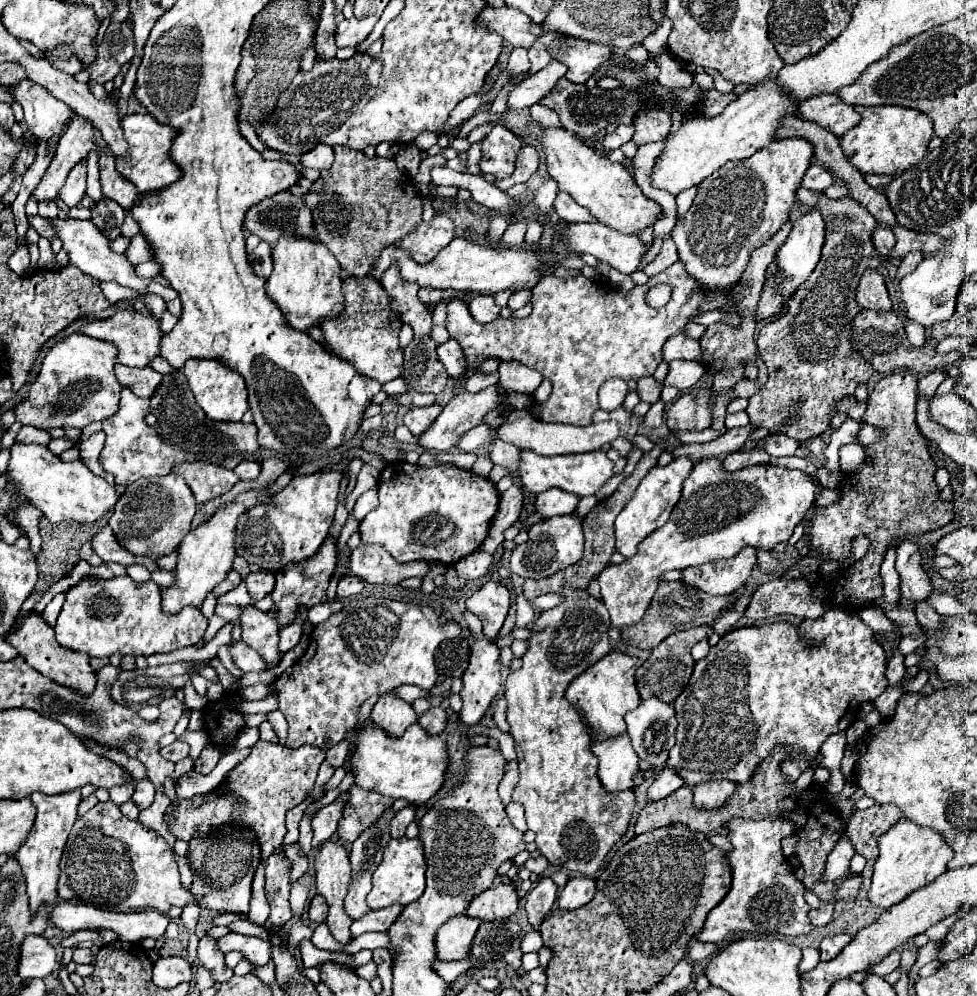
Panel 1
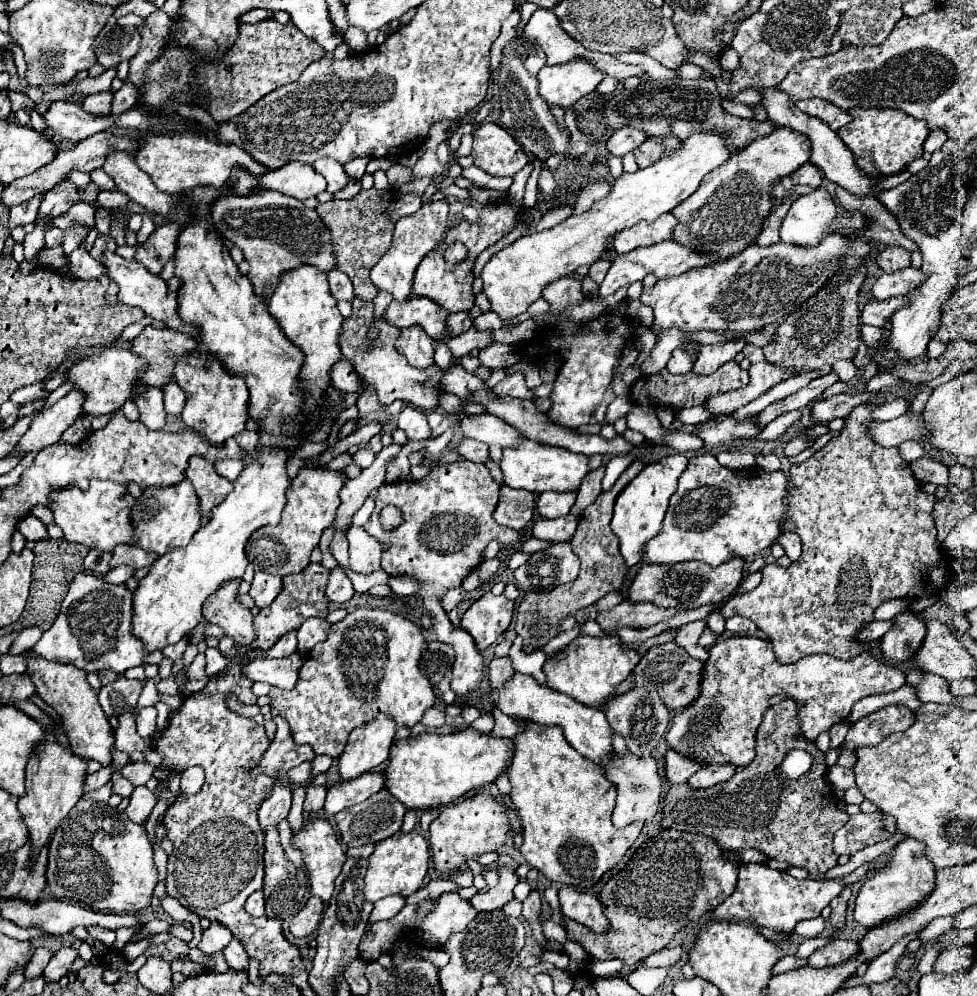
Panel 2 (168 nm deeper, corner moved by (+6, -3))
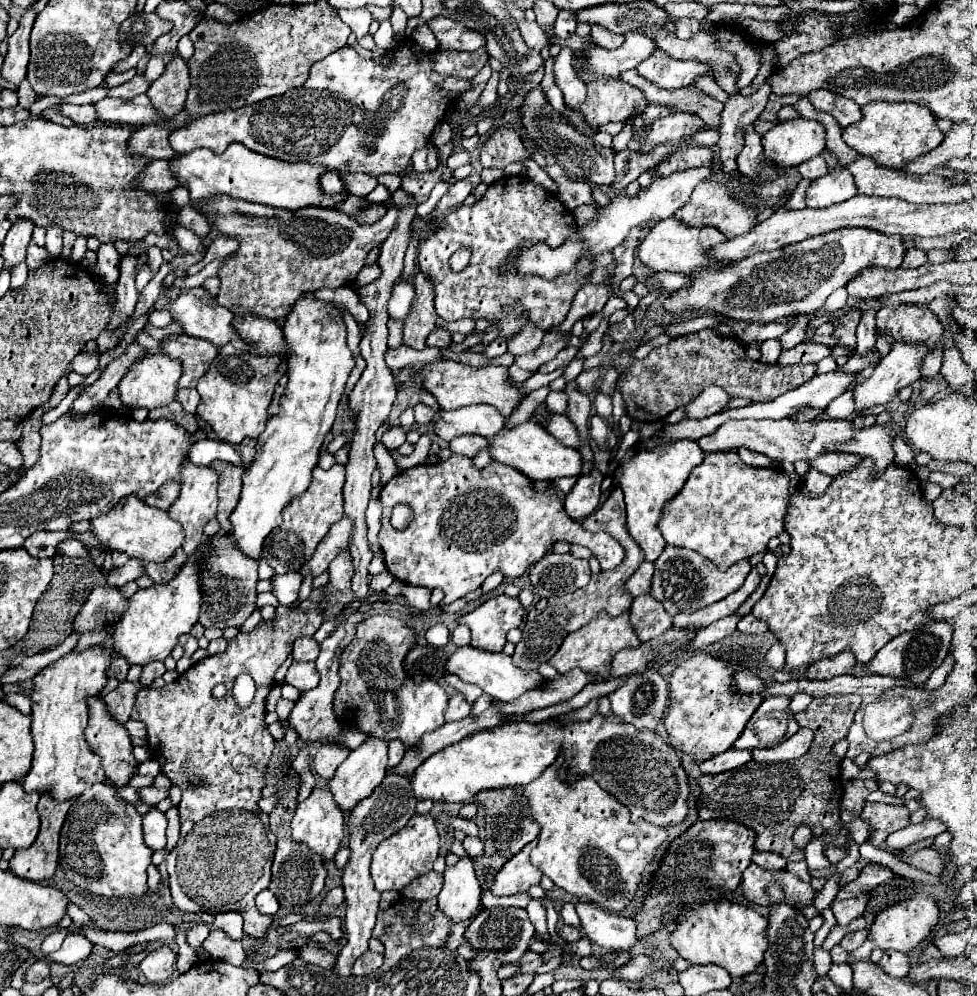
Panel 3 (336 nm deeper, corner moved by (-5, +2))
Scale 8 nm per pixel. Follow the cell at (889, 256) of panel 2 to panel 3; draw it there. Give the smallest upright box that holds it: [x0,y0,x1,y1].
[902,247,928,269]

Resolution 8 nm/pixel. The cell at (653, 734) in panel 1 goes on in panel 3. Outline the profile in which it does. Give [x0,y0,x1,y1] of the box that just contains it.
[608,671,668,731]

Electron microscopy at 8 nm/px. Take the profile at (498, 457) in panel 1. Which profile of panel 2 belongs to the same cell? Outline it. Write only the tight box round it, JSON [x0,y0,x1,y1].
[457,438,489,464]

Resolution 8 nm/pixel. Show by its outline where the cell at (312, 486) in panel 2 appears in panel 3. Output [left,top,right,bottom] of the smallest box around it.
[262,465,346,573]

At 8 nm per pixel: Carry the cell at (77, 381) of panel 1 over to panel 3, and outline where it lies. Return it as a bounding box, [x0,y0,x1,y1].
[118,353,182,409]

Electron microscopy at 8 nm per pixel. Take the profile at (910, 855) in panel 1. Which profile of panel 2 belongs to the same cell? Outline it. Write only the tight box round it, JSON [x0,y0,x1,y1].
[853,838,935,928]

